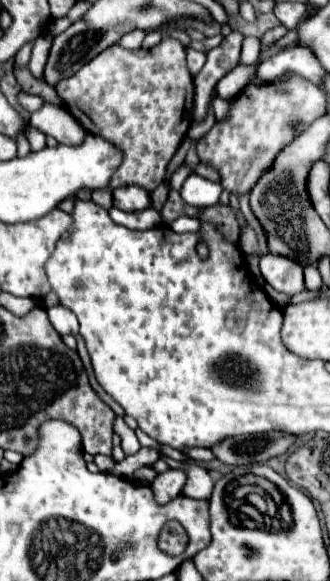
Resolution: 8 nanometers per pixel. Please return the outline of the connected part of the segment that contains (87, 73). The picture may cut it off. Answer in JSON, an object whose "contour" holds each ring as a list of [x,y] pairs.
{"contour":[[[168,38],[162,40],[156,48],[150,50],[140,48],[134,52],[122,50],[120,46],[106,48],[74,76],[60,80],[54,86],[54,90],[62,98],[64,108],[86,128],[86,132],[102,136],[122,152],[122,164],[112,174],[110,188],[138,184],[152,192],[166,180],[168,164],[174,152],[180,148],[180,142],[192,124],[192,102],[194,102],[194,86],[186,66],[186,50],[178,40]]]}

